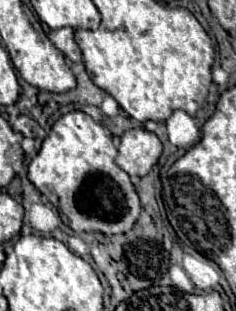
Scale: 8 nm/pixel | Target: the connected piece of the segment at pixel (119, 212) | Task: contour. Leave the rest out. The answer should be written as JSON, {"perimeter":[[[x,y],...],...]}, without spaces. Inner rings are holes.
{"perimeter":[[[72,111],[52,125],[38,155],[30,161],[28,179],[60,209],[58,213],[64,225],[72,231],[98,231],[104,235],[126,233],[138,221],[140,201],[128,173],[114,163],[116,153],[112,133],[106,127],[82,111]]]}

